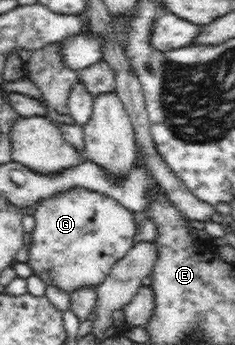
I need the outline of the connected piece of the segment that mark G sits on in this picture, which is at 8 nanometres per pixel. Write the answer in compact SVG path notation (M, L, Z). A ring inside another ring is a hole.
M81 187L45 199L32 208L35 226L30 232L32 242L26 263L45 285L54 285L69 294L81 288L97 287L135 245L133 213L119 201Z

